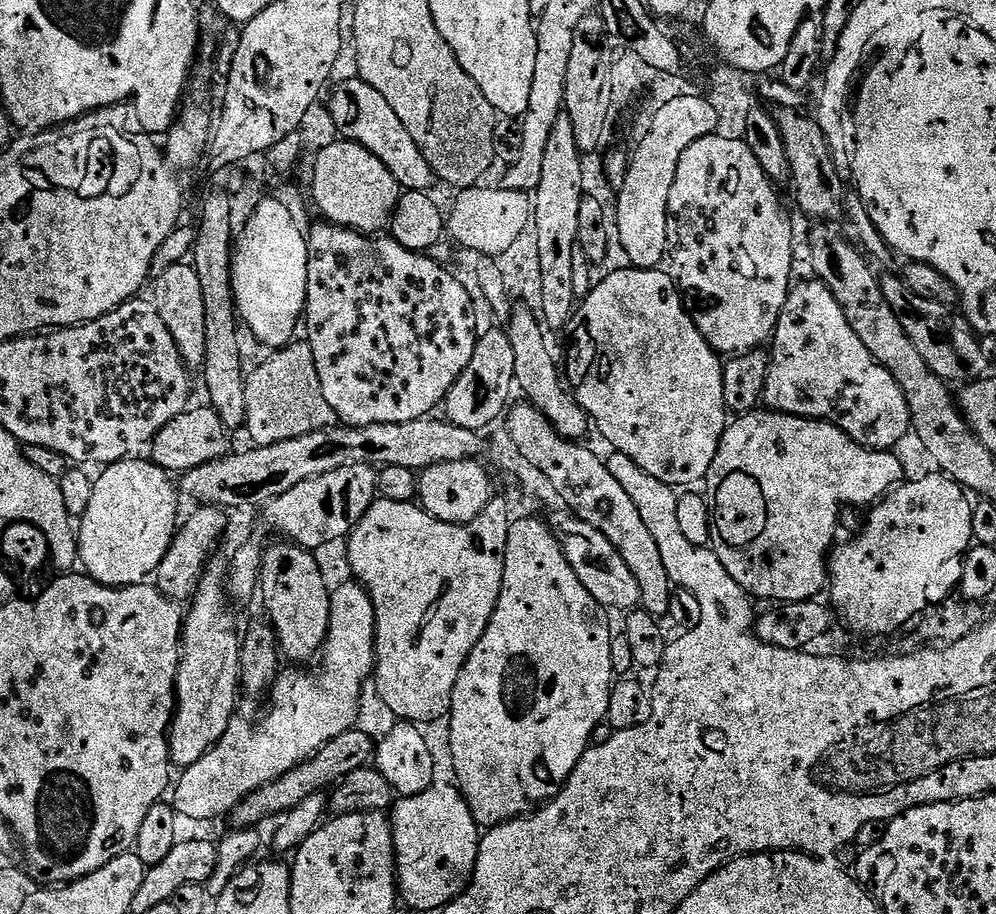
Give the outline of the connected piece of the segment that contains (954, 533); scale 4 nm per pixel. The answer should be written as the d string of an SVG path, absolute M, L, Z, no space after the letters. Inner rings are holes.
M935 475L897 484L884 499L871 505L869 512L872 513L864 524L864 533L857 540L833 547L828 557L830 592L832 588L830 604L850 631L860 636L888 636L903 624L911 625L929 607L928 586L936 572L951 560L963 557L973 547L973 501L969 493L951 476Z

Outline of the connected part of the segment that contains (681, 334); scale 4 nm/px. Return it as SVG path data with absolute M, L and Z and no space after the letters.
M623 266L624 268L620 268L617 272L612 272L609 274L605 280L600 280L596 285L592 288L592 293L589 294L588 297L585 298L584 301L582 299L579 301L578 307L571 313L570 316L570 325L572 324L572 345L568 348L568 372L566 368L566 376L569 380L577 380L580 383L580 392L578 391L578 400L580 404L583 405L584 411L588 413L593 421L598 422L600 420L600 432L605 436L606 439L609 440L613 445L611 446L615 451L621 452L622 454L626 454L629 458L637 464L638 467L644 468L648 474L653 476L654 478L658 478L663 482L663 484L671 484L673 486L679 486L679 484L688 484L684 486L696 486L696 483L703 481L705 477L707 477L708 471L710 470L710 462L714 462L714 454L718 454L718 446L720 445L720 439L722 438L722 434L724 433L725 428L728 427L730 423L730 412L728 408L724 405L723 400L723 372L725 365L722 363L721 357L714 351L713 348L708 345L706 342L706 338L703 334L698 330L698 326L696 325L693 313L688 313L686 309L684 309L684 300L685 297L682 295L681 289L678 287L675 279L671 275L668 276L661 270L659 267L655 268L633 268L631 266Z

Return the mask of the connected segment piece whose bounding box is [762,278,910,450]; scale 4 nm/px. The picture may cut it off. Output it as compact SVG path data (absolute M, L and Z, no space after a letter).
M809 278L805 284L797 283L795 287L789 291L788 301L782 310L782 314L776 323L776 331L770 337L770 357L767 374L765 378L765 386L763 393L763 403L767 405L773 412L789 412L791 416L808 416L811 420L827 420L828 423L836 425L847 434L851 440L858 442L863 448L874 448L877 450L892 450L897 446L896 443L903 438L904 435L909 435L910 432L910 415L908 412L908 403L904 397L904 392L898 386L898 382L894 378L894 374L883 367L879 361L870 354L870 350L862 344L862 338L858 338L858 334L850 326L850 322L846 318L846 314L842 310L842 306L838 304L832 291L823 282Z

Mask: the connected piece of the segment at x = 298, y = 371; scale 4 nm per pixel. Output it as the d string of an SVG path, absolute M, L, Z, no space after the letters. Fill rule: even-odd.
M285 346L271 353L272 357L261 368L251 369L246 386L246 429L253 445L265 448L278 442L286 442L294 438L302 438L302 434L317 432L323 428L331 428L337 423L336 411L326 400L322 392L322 382L318 376L318 366L314 362L314 354L310 350L291 352L291 347Z

